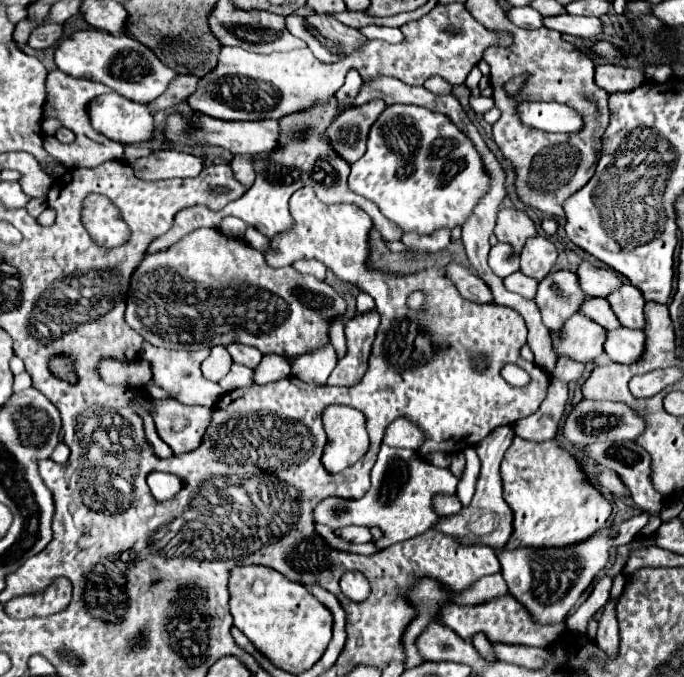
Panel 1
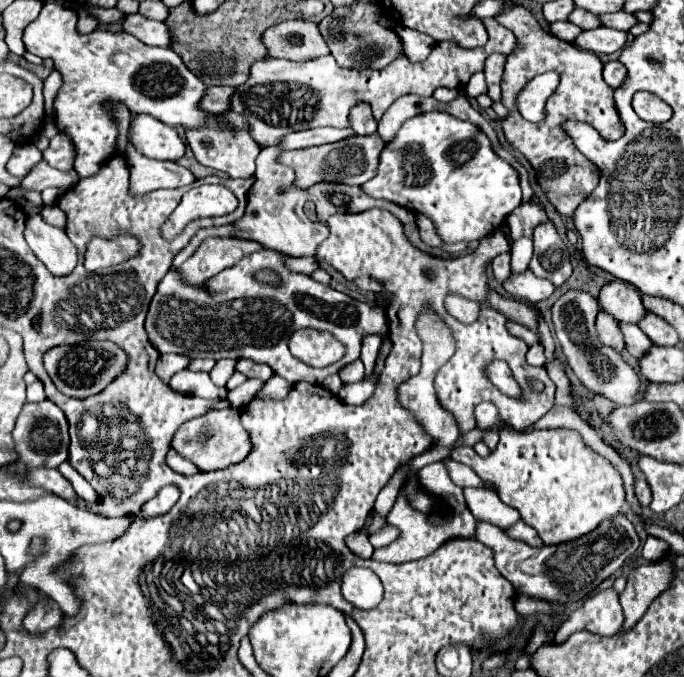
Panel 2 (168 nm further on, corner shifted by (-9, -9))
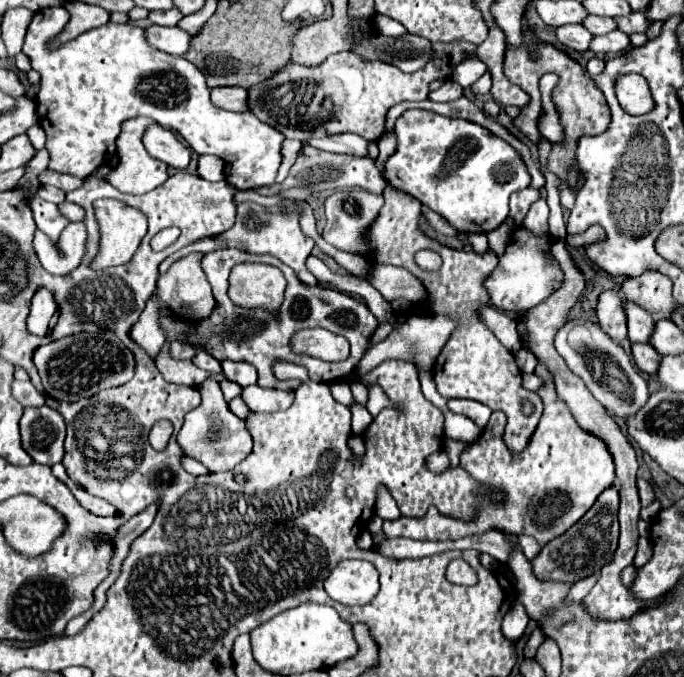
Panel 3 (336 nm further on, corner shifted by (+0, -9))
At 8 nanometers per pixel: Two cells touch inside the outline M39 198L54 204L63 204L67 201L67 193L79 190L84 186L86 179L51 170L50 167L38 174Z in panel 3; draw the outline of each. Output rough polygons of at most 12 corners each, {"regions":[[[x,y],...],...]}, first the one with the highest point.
{"regions":[[[51,170],[38,174],[40,185],[57,186],[71,193],[86,179]],[[39,185],[39,198],[54,204],[67,201],[67,192]]]}

